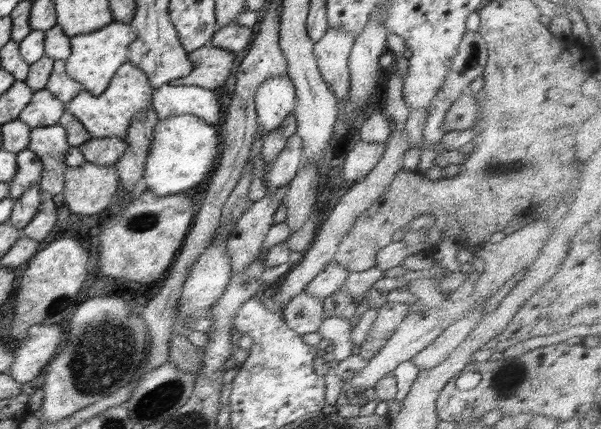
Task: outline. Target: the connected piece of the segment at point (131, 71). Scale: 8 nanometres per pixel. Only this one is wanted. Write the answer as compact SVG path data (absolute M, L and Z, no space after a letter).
M128 61L116 70L116 75L110 80L109 86L102 95L92 95L82 89L72 101L67 103L69 111L94 137L116 136L126 139L127 127L134 115L146 108L152 108L152 94L154 87L147 75Z

